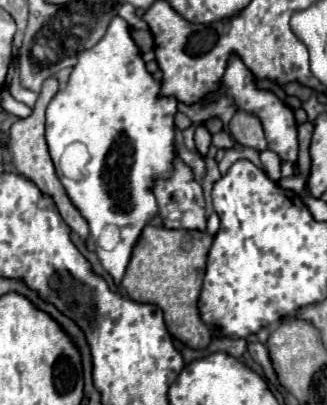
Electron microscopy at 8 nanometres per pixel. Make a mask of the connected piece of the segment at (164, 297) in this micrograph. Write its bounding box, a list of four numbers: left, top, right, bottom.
[122,226,212,348]

